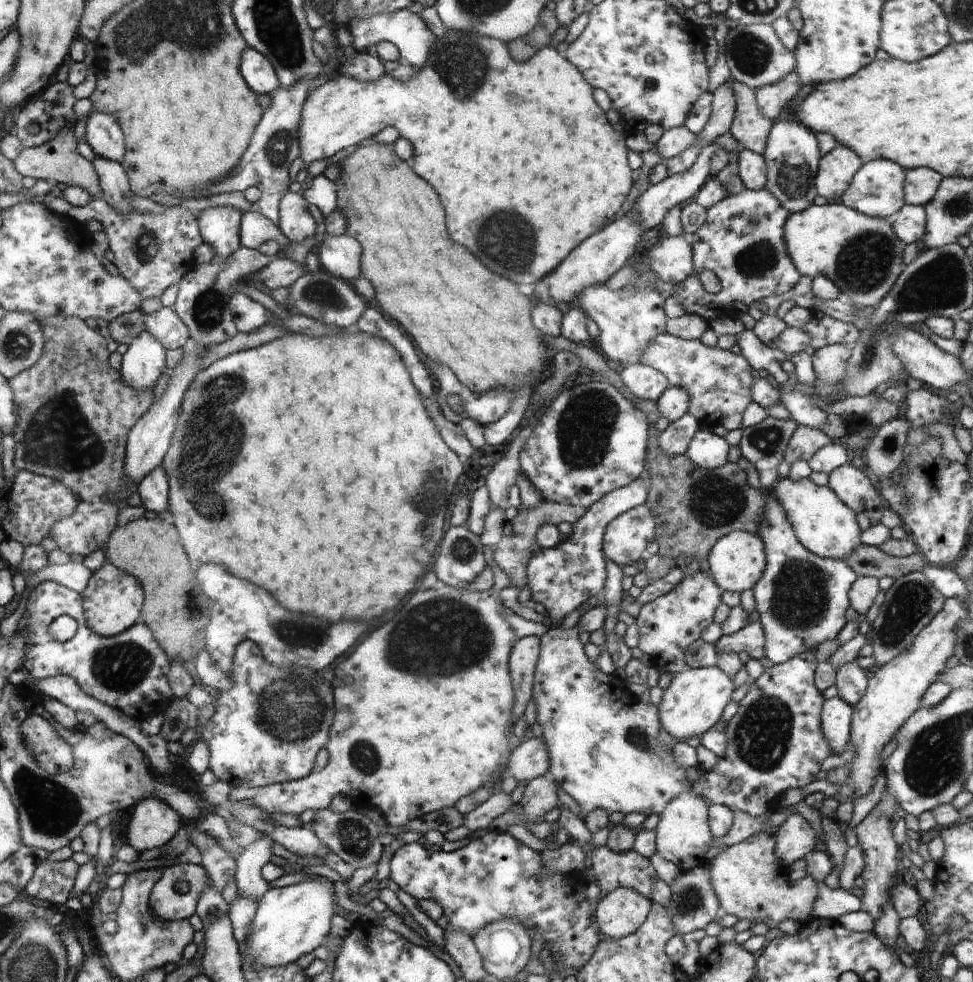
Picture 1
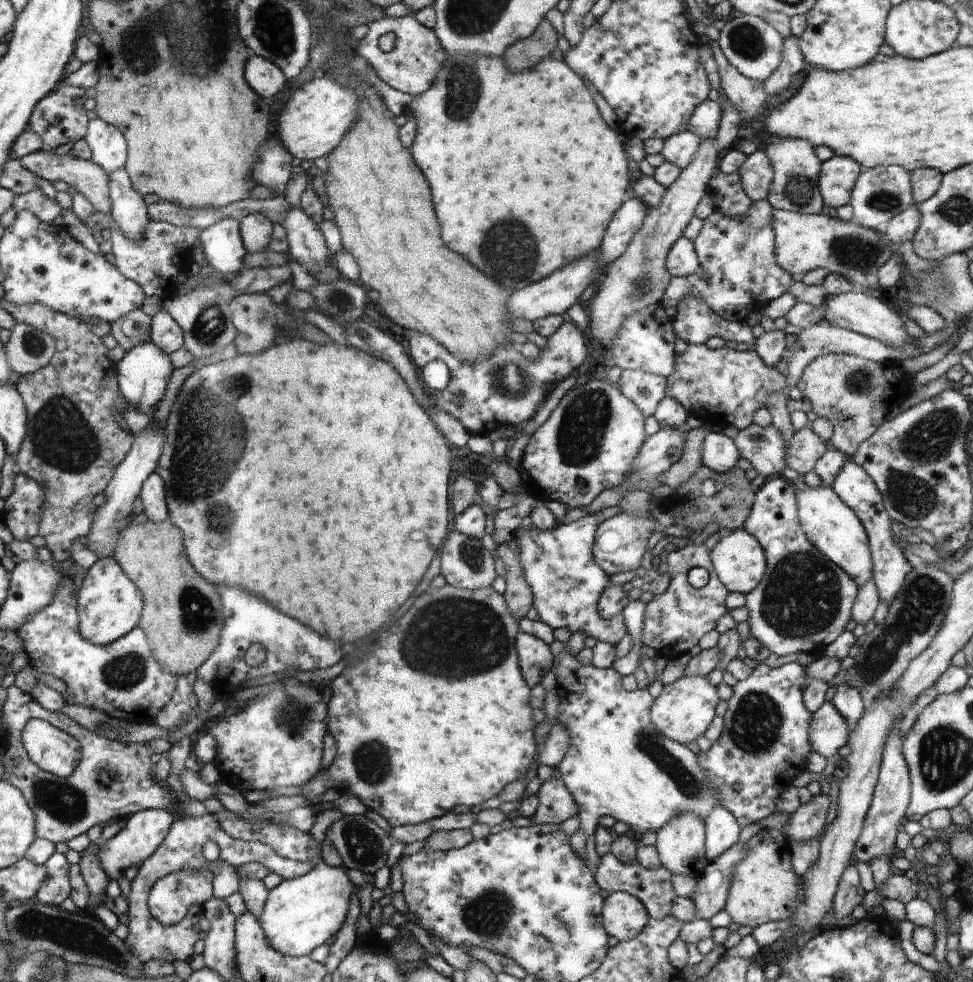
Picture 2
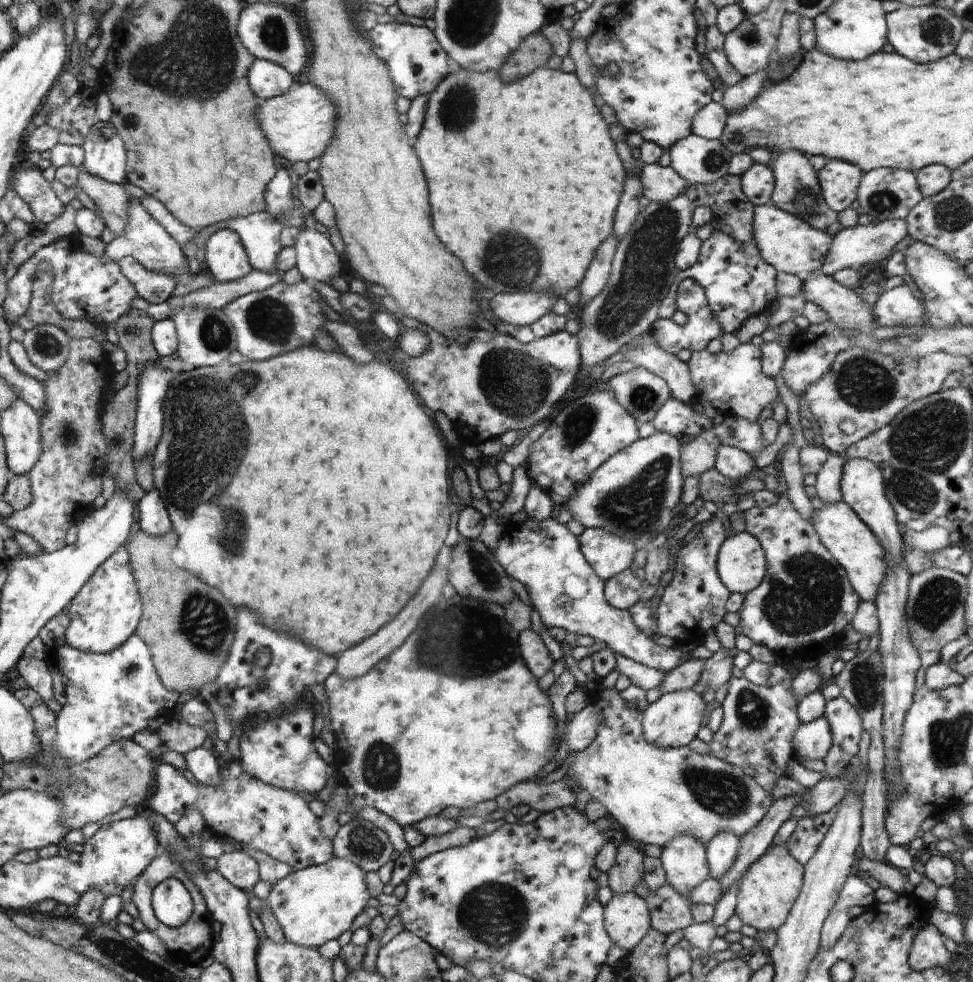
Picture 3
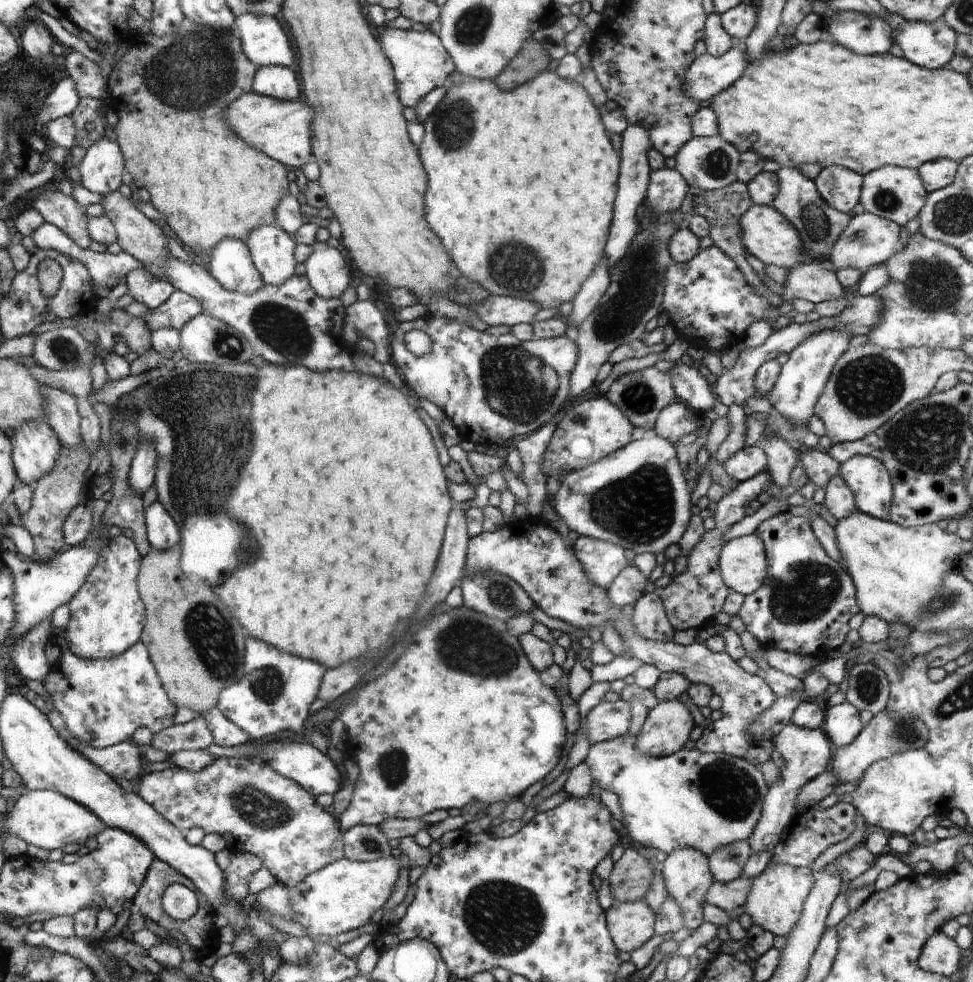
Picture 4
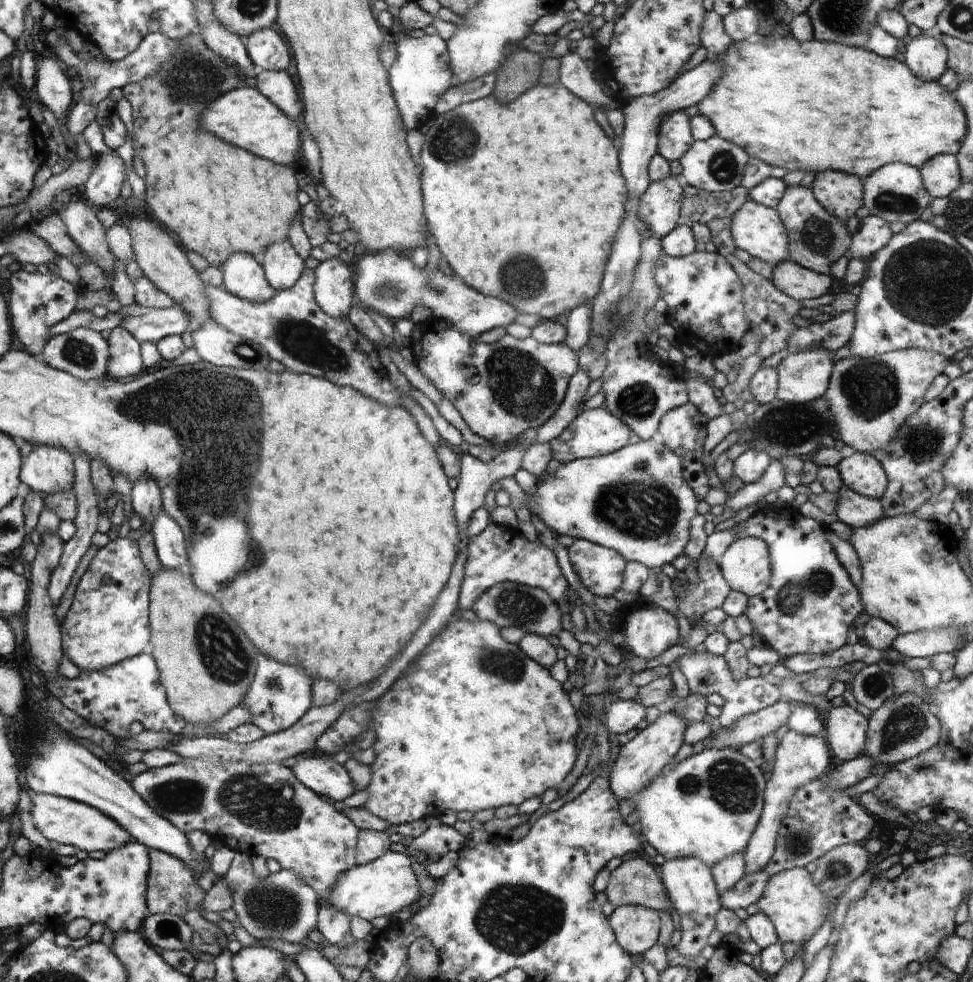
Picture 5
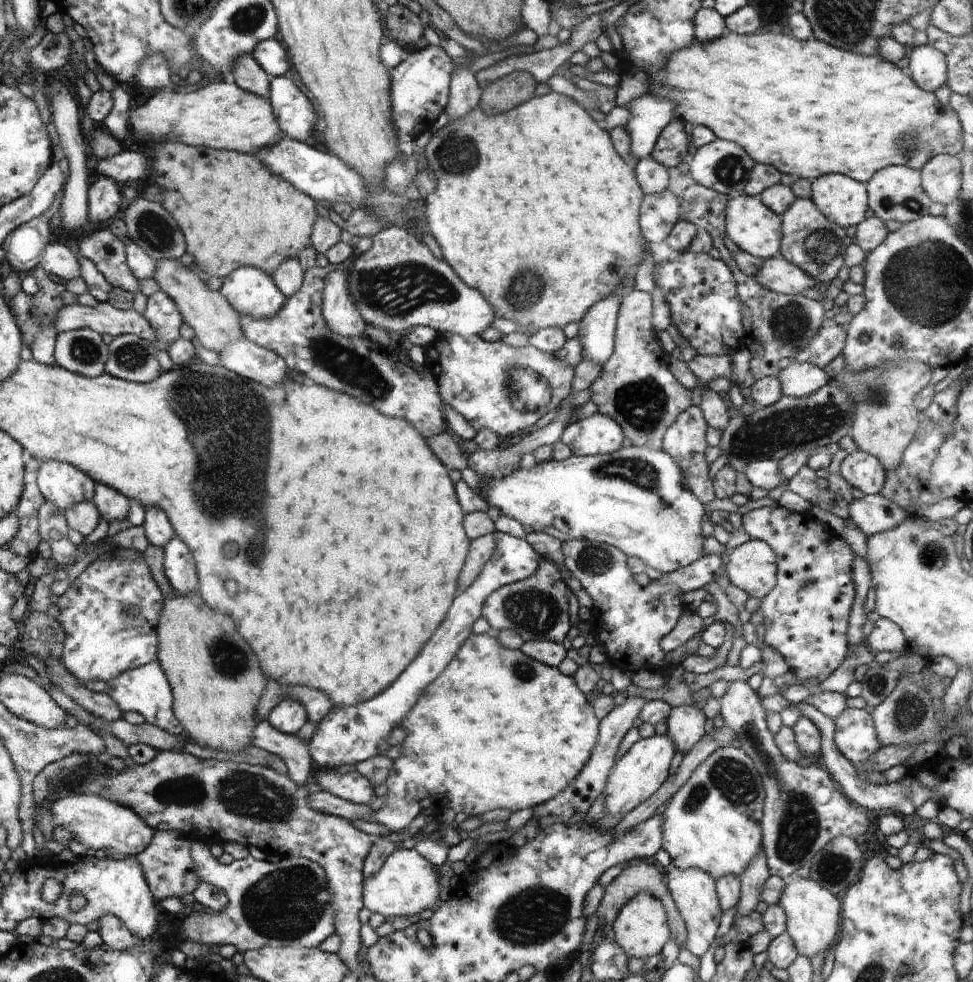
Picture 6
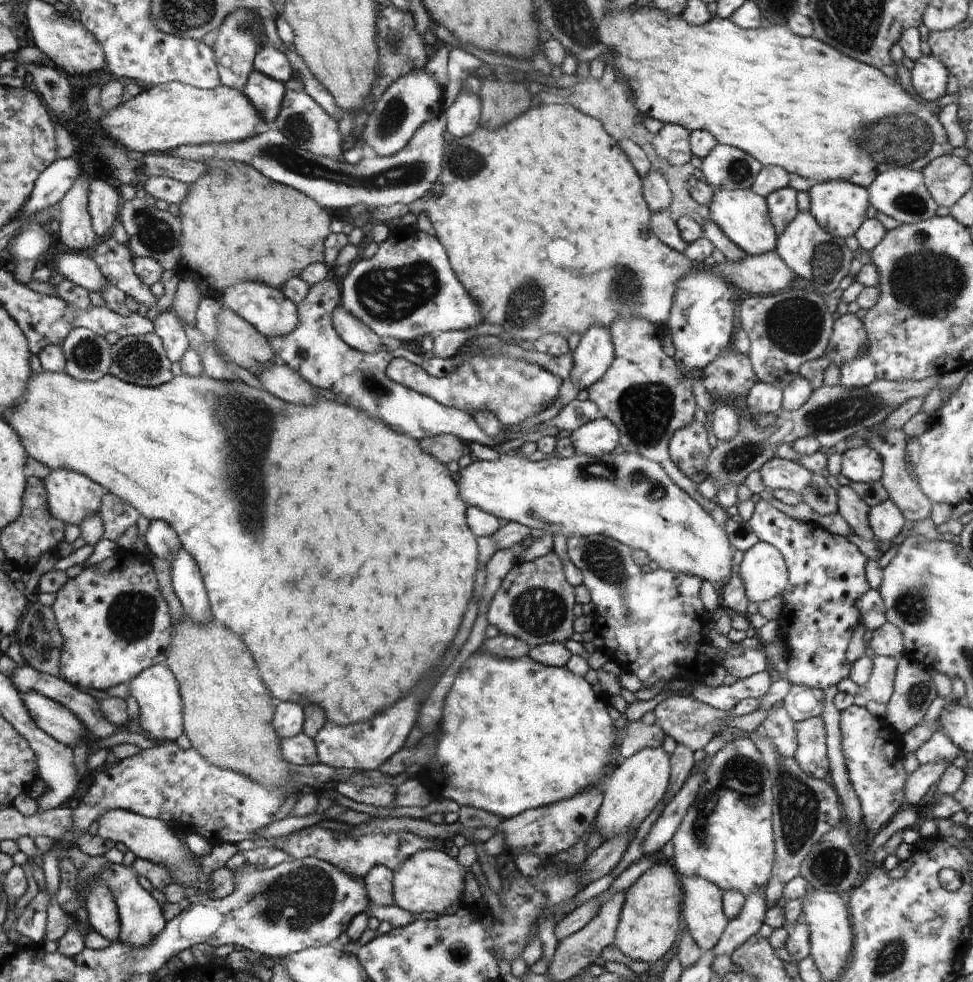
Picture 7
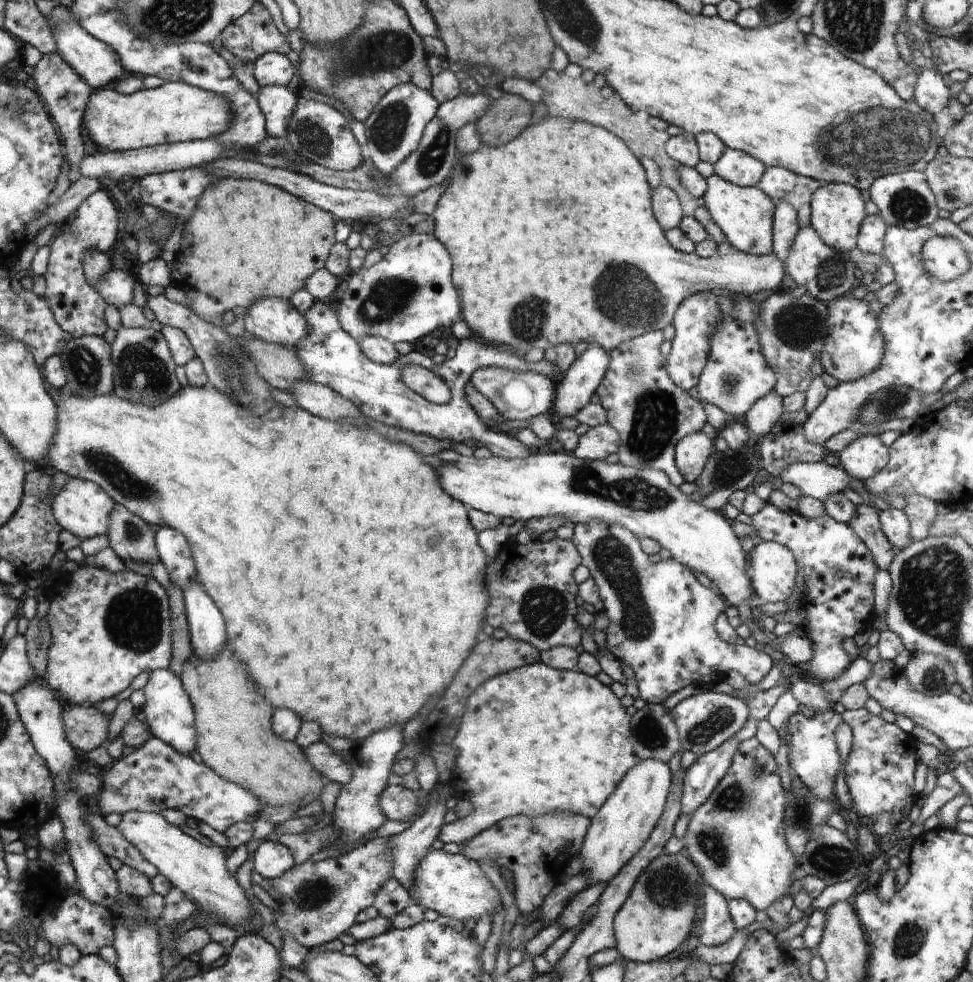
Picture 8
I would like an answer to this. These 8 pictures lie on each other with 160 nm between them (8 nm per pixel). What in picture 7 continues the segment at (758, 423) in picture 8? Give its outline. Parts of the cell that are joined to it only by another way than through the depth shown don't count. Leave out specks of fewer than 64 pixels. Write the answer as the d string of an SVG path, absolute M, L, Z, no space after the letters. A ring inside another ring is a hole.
M758 381L750 389L749 395L743 401L744 408L750 409L753 416L756 414L770 414L782 410L783 390L777 386Z

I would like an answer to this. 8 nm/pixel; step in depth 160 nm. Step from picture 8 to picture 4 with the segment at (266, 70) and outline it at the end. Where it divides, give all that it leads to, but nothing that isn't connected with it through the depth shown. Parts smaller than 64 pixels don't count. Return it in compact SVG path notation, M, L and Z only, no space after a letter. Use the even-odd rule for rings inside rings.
M253 14L237 16L235 34L241 40L245 55L259 68L294 66L290 38L274 17Z

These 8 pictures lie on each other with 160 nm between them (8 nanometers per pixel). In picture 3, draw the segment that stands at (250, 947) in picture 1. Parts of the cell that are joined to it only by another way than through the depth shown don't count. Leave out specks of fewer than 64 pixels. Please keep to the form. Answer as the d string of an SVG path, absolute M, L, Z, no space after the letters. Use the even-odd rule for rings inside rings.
M335 854L328 862L293 870L280 883L272 886L267 904L288 942L305 947L319 947L344 934L370 898L364 874L366 870L360 865Z

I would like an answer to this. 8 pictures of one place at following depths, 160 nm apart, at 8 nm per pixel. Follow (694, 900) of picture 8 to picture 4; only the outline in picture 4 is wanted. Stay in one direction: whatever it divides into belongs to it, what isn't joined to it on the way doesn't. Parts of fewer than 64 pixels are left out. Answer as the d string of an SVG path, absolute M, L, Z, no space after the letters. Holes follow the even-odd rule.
M644 898L634 902L614 901L606 912L609 932L622 952L631 953L655 934L656 913Z

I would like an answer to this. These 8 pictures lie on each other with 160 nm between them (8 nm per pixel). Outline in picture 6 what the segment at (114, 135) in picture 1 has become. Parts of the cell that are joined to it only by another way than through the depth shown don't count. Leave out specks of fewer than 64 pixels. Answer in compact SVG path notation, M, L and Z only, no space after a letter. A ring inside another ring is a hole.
M93 177L88 188L88 216L93 227L104 224L118 214L122 196L116 182L109 177Z

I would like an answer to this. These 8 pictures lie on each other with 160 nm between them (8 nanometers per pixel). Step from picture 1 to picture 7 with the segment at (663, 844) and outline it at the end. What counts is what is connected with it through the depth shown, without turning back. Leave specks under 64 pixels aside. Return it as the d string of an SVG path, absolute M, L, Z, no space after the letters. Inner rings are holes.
M679 875L679 881L683 888L682 916L687 922L687 930L703 951L710 951L716 946L729 921L723 911L723 892L709 880L696 875Z

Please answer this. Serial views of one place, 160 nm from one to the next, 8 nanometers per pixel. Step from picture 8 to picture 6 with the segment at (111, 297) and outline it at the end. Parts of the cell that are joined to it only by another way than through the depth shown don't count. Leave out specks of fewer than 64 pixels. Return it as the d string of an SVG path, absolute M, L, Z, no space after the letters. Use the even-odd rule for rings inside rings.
M51 241L36 267L43 268L48 274L67 282L80 278L78 258L62 241Z

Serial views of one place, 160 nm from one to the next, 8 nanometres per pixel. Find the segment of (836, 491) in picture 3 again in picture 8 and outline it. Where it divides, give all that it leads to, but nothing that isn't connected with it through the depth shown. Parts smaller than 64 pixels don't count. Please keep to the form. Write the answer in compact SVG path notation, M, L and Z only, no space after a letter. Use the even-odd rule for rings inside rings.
M881 505L881 529L896 550L905 549L912 541L911 526L903 510Z

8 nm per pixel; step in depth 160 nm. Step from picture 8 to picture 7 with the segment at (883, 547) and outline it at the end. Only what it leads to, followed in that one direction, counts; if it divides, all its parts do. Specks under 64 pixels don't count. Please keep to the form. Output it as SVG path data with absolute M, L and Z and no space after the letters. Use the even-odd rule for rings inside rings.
M841 486L836 490L838 513L848 522L852 528L852 534L856 534L862 540L874 539L872 528L868 524L868 506L862 498L849 486Z

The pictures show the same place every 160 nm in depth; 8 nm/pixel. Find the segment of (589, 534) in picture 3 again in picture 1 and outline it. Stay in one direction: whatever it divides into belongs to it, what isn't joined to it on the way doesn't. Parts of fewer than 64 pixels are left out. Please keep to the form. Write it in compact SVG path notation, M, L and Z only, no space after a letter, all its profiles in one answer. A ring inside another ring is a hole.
M638 505L617 516L604 536L604 555L619 567L642 560L646 546L654 540L653 514L644 505Z

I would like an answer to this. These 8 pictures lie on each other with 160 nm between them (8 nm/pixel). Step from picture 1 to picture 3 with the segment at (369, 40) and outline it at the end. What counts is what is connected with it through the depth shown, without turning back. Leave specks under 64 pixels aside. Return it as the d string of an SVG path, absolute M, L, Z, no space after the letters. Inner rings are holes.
M396 22L377 23L367 36L375 55L387 64L396 90L408 100L414 100L420 95L430 95L454 67L436 34L426 26L417 27Z

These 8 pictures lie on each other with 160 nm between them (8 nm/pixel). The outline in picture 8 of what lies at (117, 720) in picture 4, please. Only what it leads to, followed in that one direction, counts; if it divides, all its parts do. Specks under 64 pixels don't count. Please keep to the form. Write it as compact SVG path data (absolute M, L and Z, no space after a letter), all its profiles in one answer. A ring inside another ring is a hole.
M170 668L158 669L152 671L148 683L143 689L146 701L138 714L149 726L152 736L158 737L166 744L173 745L182 755L191 757L190 754L197 748L198 732L195 728L196 716L193 701L181 683L181 677L172 672Z

